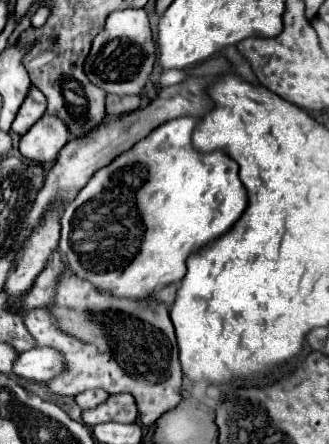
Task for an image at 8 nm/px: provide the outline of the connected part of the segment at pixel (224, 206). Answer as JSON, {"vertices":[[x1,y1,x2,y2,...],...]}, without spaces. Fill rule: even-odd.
{"vertices":[[178,117,152,129,132,149,96,171,78,197,66,205,60,215,62,229,58,247,74,275,114,297,146,299,156,289,180,283,186,275,186,259,190,253,200,251,230,231,248,203,246,189,238,179,238,165,222,151,196,151,190,143,194,127,194,117]]}

